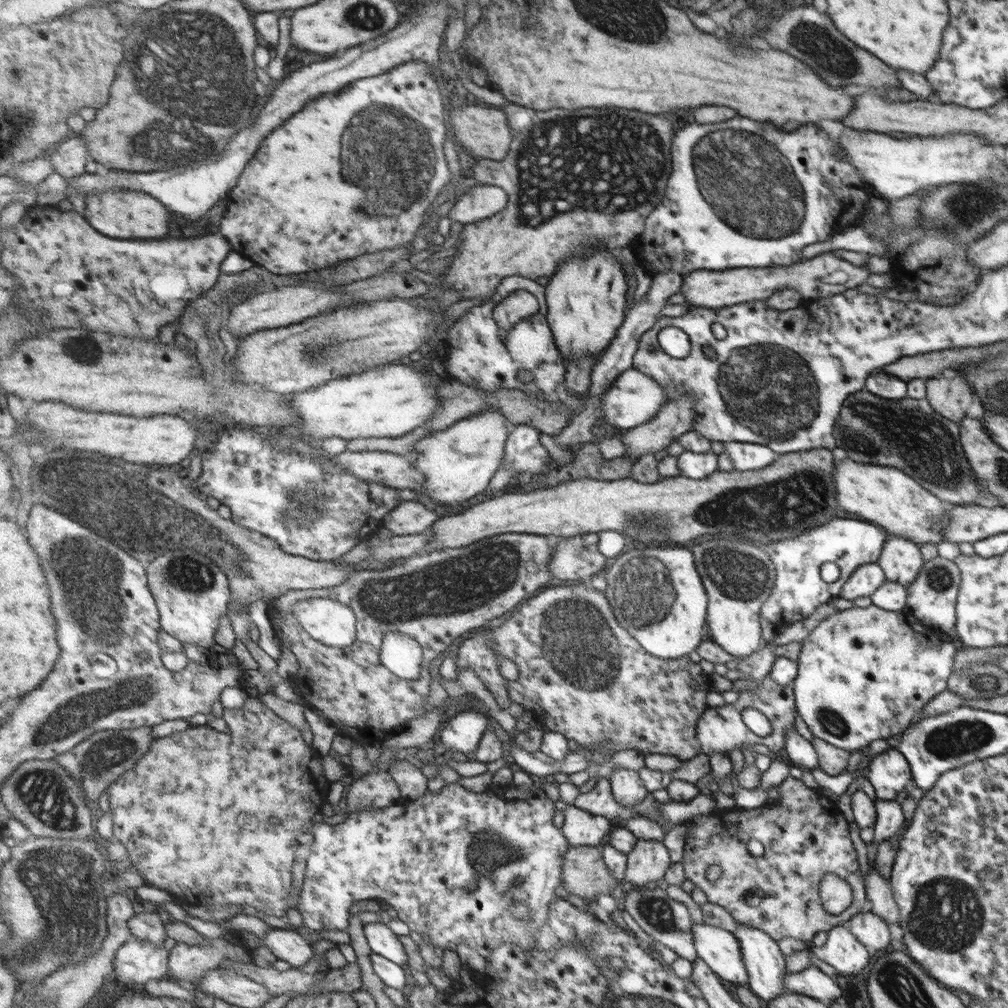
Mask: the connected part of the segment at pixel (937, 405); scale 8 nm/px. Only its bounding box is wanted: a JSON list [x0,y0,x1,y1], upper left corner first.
[925,374,974,425]

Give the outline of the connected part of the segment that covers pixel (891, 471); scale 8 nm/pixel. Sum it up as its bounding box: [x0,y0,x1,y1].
[835,457,945,544]

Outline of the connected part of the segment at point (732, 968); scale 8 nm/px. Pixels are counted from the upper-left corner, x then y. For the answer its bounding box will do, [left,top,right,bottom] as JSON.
[692,922,748,985]

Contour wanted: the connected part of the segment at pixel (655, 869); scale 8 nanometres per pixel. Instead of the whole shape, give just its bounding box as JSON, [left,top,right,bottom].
[623,840,670,888]

